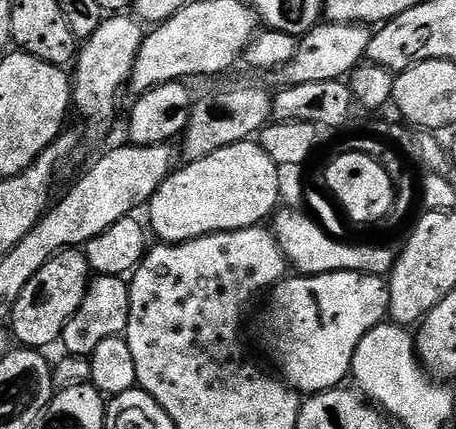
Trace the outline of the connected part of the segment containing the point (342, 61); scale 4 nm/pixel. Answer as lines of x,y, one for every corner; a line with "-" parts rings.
322,22
300,36
295,57
280,68
280,82
285,85
303,85
307,81
344,80
352,76
356,67
361,66
372,36
373,31
360,23

